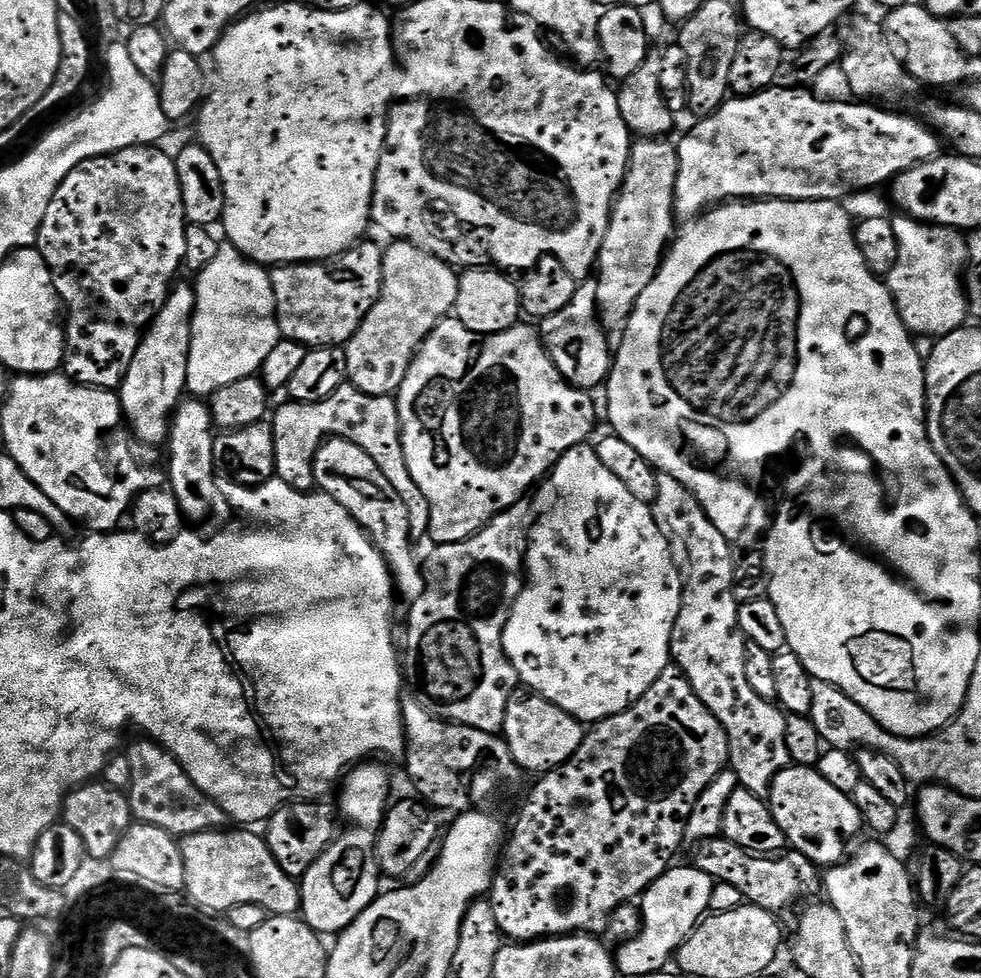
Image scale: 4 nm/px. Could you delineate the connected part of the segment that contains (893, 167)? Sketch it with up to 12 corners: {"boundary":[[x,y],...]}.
{"boundary":[[773,86],[678,140],[681,221],[839,200],[941,155],[923,119]]}

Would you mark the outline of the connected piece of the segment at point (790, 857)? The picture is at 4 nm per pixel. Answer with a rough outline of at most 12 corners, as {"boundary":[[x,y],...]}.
{"boundary":[[717,838],[695,868],[747,903],[783,913],[822,892],[806,854],[770,856]]}

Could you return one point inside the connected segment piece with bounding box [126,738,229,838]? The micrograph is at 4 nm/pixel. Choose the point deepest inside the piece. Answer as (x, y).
(161, 794)

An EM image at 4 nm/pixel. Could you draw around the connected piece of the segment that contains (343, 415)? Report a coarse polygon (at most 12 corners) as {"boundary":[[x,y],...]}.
{"boundary":[[346,382],[330,398],[288,400],[271,413],[275,479],[313,491],[325,440],[362,446],[430,522],[406,466],[392,396]]}

